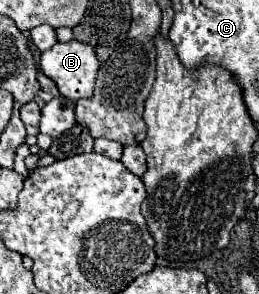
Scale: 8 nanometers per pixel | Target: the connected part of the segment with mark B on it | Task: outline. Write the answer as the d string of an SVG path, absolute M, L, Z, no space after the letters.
M70 40L56 42L50 50L42 52L40 68L48 78L56 82L64 98L76 102L80 98L92 98L100 62L92 46Z

